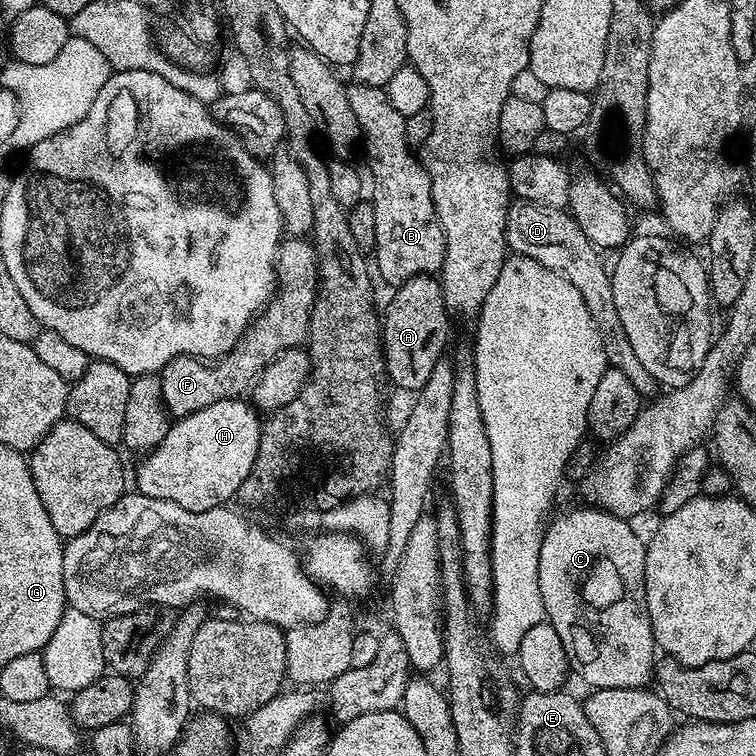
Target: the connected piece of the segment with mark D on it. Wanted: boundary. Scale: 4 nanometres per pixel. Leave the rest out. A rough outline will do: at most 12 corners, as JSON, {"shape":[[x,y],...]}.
{"shape":[[516,202],[504,233],[582,294],[608,367],[641,398],[656,379],[618,322],[609,269],[562,208]]}

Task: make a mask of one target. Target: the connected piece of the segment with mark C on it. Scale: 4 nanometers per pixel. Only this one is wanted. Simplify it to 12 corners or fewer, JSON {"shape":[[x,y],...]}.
{"shape":[[572,508],[544,529],[538,586],[573,673],[642,688],[656,639],[646,544]]}

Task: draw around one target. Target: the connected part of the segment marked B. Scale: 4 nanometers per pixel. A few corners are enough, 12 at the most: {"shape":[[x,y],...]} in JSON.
{"shape":[[347,85],[368,155],[376,264],[444,267],[430,178],[384,88]]}

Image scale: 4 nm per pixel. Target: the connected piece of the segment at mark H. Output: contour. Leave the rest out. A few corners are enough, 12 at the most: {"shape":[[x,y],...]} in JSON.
{"shape":[[223,400],[169,423],[136,468],[139,495],[227,505],[262,416]]}

